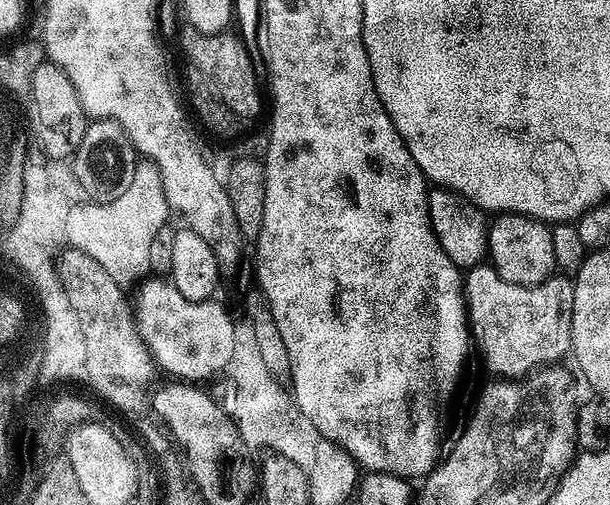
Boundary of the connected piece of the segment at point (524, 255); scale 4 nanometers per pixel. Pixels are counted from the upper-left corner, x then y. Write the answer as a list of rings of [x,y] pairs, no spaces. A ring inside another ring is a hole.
[[[502,213],[488,227],[488,259],[496,274],[512,285],[540,285],[555,274],[552,230],[541,219]]]

